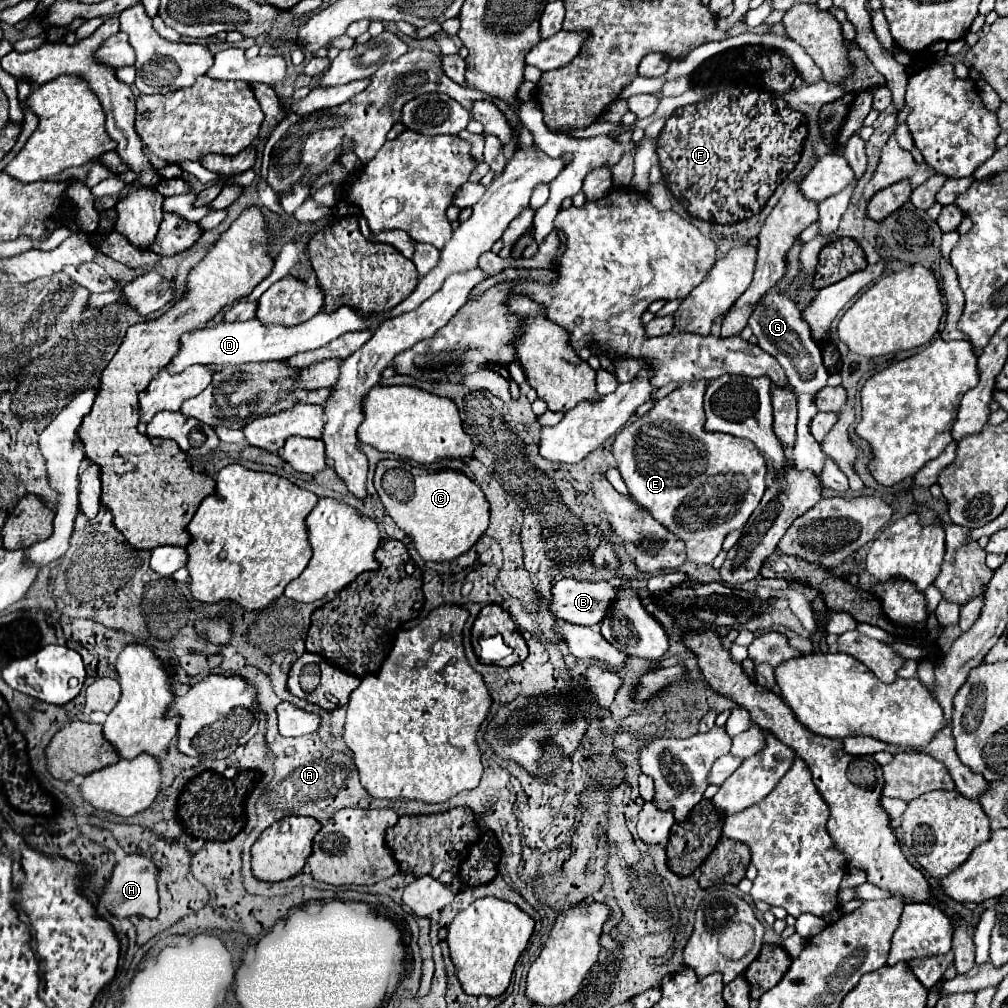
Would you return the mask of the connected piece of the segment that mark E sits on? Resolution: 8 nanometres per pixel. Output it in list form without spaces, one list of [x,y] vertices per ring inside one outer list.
[[[683,382],[681,388],[671,392],[667,398],[657,400],[645,416],[639,416],[617,434],[613,442],[613,456],[631,496],[643,504],[657,522],[687,544],[687,558],[697,564],[711,564],[719,554],[725,536],[731,530],[745,526],[755,506],[761,502],[767,468],[765,458],[761,458],[753,442],[705,430],[703,394],[705,382]]]

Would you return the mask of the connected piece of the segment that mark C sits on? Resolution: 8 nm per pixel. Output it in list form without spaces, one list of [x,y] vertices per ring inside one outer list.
[[[381,460],[375,490],[393,522],[413,540],[423,560],[447,562],[469,550],[489,524],[489,502],[481,488],[459,470],[429,472],[401,460]]]

